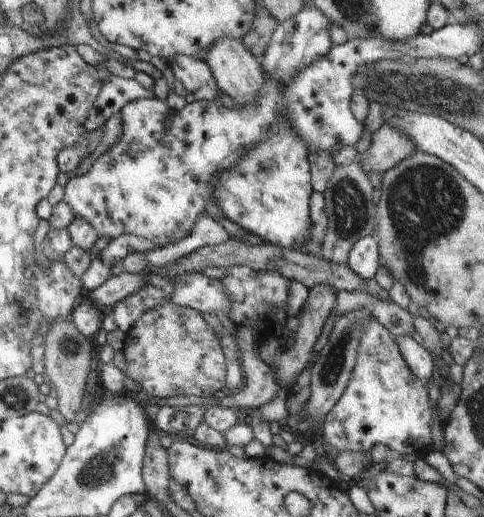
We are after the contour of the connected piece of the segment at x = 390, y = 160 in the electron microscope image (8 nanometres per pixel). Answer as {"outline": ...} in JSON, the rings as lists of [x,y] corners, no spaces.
{"outline":[[[385,123],[373,133],[370,148],[365,155],[359,156],[359,163],[367,173],[383,173],[415,151],[417,149],[412,139],[395,126]]]}

